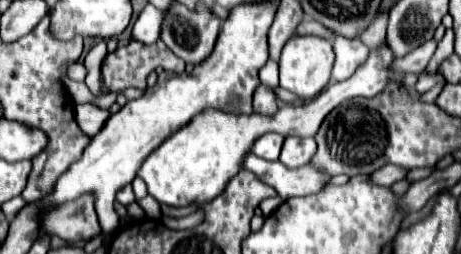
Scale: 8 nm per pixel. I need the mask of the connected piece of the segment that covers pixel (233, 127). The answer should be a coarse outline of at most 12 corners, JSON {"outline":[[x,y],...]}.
{"outline":[[383,44],[345,82],[273,116],[199,112],[137,176],[167,206],[203,206],[267,134],[315,136],[341,102],[377,96]]}

